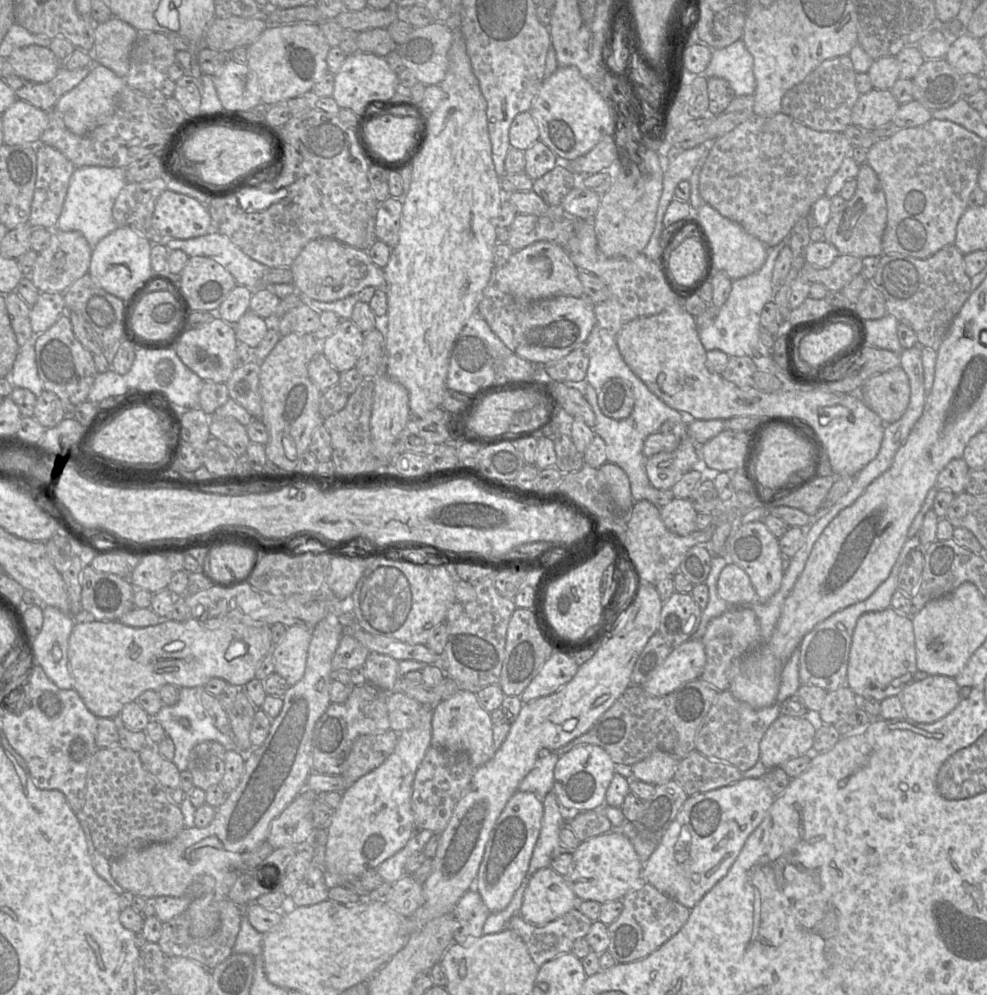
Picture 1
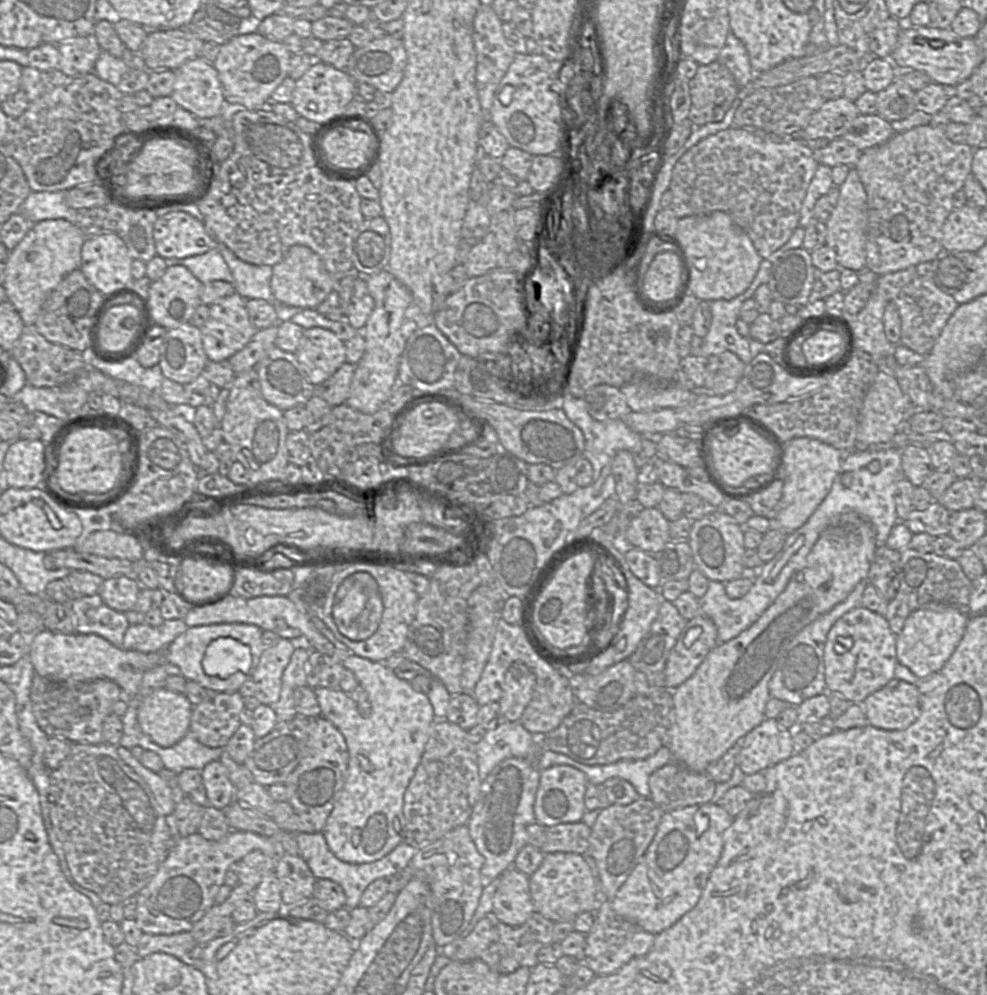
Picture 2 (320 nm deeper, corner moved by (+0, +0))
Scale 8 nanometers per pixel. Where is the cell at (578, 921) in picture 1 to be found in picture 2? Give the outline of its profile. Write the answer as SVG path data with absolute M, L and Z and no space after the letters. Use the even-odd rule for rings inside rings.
M493 912L486 914L478 921L472 932L458 947L451 960L471 961L482 960L493 971L509 974L521 967L533 968L538 964L538 952L545 946L554 943L553 931L555 922L534 912L524 924L519 927L507 925L495 916Z

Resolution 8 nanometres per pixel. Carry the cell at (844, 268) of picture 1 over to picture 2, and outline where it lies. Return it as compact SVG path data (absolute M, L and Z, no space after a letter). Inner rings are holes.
M803 247L790 249L774 262L767 285L773 300L784 305L806 305L841 290L840 269L823 272L812 263L810 251Z

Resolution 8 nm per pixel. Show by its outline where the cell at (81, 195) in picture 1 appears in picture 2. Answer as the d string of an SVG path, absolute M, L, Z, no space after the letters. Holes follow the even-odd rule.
M31 191L17 212L32 224L47 219L66 219L75 224L78 211L65 201L65 191Z

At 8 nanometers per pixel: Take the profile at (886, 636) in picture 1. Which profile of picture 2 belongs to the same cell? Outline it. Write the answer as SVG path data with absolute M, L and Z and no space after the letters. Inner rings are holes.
M859 606L840 617L828 632L824 647L825 682L826 692L842 696L852 703L863 703L865 698L881 689L894 678L895 667L898 663L896 655L897 635L894 634L886 618L868 608ZM850 636L854 643L846 653L837 654L834 645L839 637Z

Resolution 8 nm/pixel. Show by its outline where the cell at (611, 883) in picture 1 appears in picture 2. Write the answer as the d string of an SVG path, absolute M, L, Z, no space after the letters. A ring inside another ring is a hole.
M572 852L544 854L539 868L529 876L529 885L535 912L555 923L573 921L579 914L599 910L602 901L598 879L585 858Z

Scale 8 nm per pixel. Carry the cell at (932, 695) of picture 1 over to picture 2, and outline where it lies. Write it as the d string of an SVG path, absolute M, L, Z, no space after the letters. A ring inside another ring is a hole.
M893 678L857 704L862 704L870 725L884 730L904 730L919 716L921 694L917 685Z

